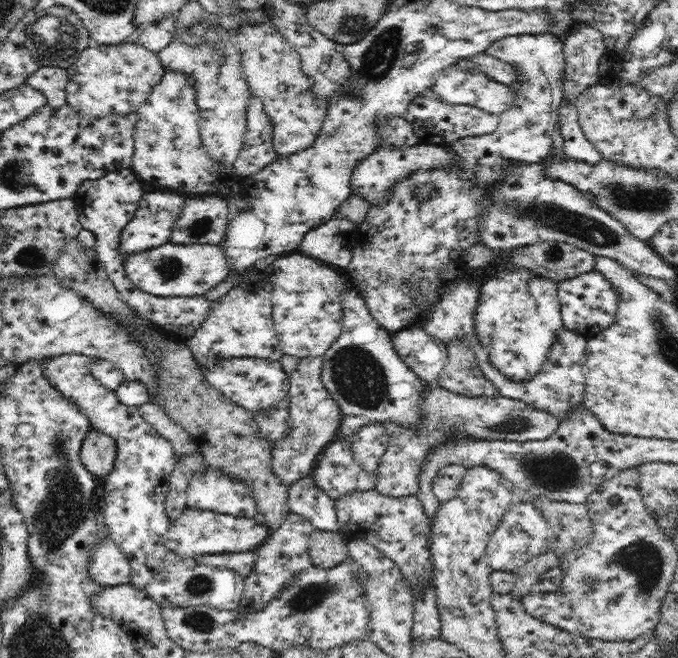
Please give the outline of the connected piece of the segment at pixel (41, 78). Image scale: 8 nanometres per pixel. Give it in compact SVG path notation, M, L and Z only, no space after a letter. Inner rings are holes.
M42 66L34 74L30 74L25 83L44 94L47 103L55 110L62 108L66 103L68 71L65 68Z

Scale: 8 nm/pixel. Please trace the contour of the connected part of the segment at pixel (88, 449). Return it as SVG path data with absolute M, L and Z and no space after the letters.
M92 428L80 448L82 465L96 477L110 474L116 458L116 441L98 429Z

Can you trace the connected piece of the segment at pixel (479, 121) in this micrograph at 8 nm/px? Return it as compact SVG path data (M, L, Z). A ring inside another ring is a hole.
M428 88L424 92L420 92L410 102L405 120L413 127L414 133L419 138L419 143L424 145L449 145L468 136L492 134L497 130L500 118L499 115L486 113L472 105L448 104L432 88Z

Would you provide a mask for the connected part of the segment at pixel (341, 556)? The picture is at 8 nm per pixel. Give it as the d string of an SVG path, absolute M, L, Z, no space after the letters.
M314 530L308 539L308 552L313 566L325 569L338 566L348 558L347 540L342 532Z

